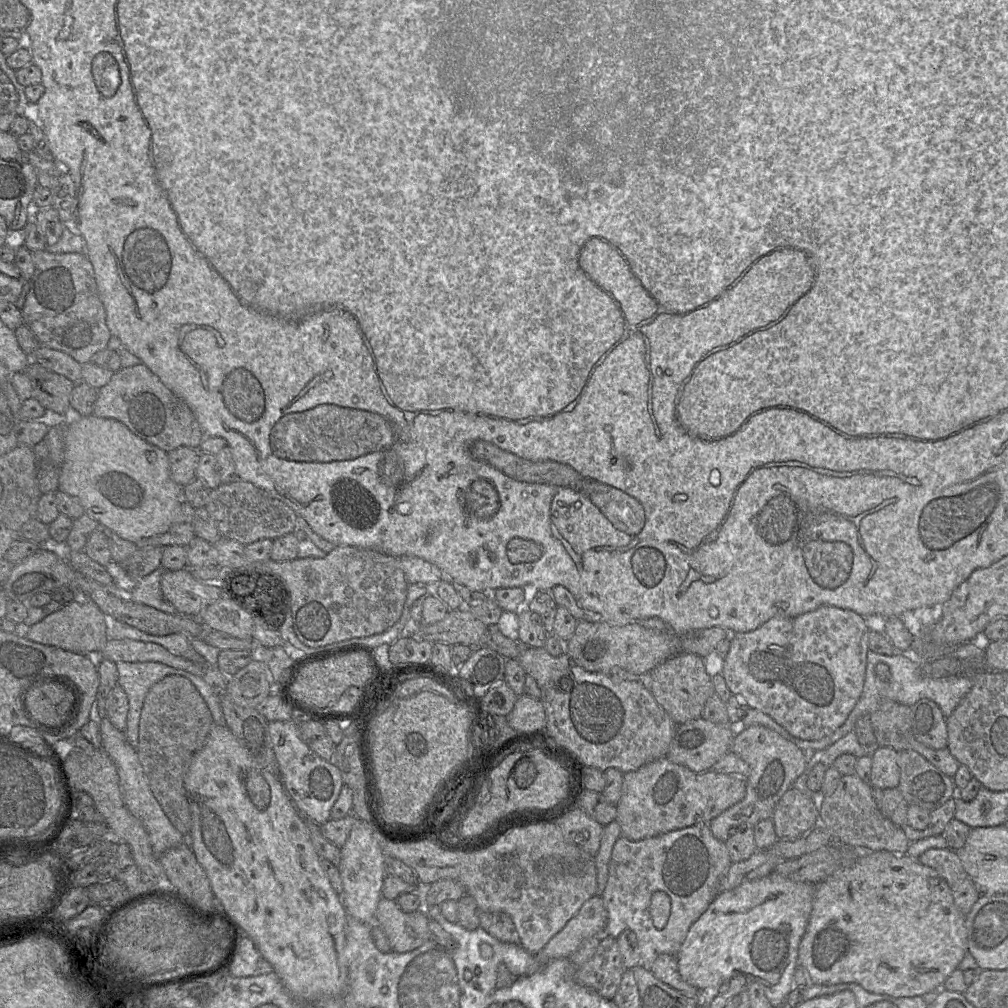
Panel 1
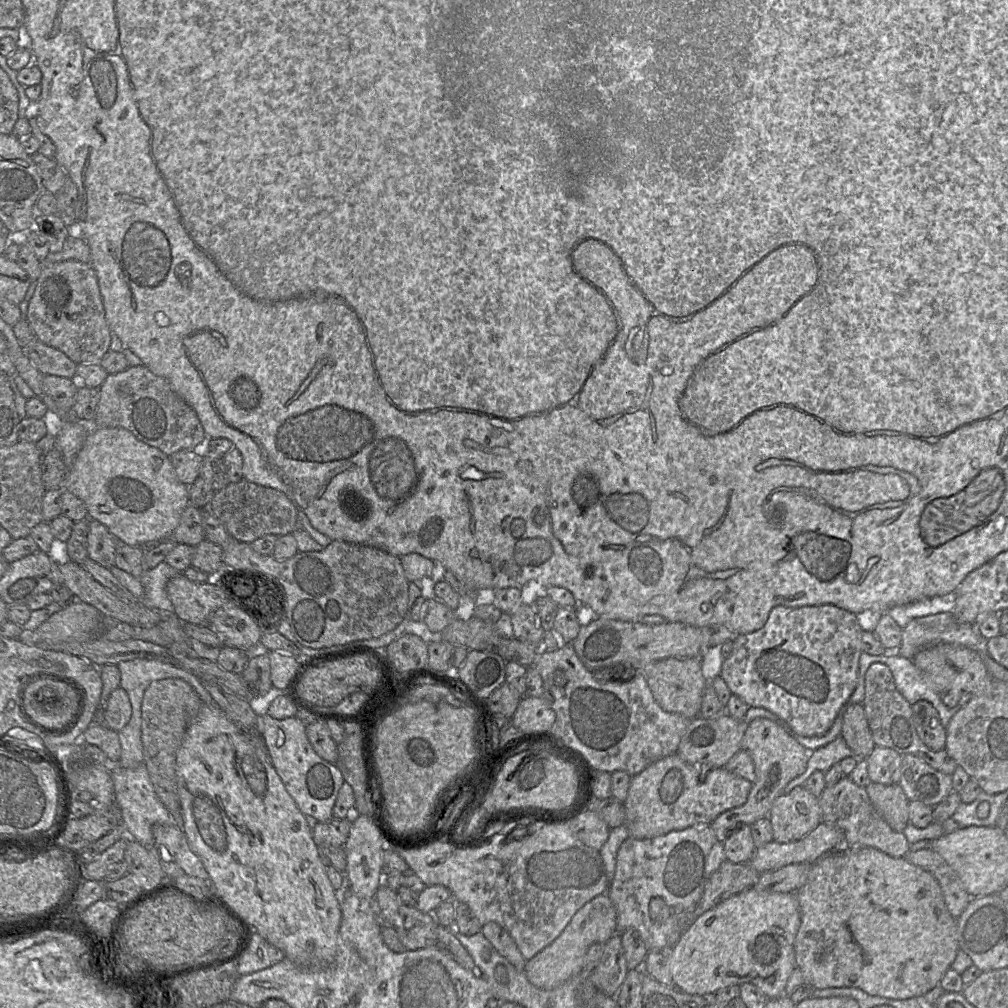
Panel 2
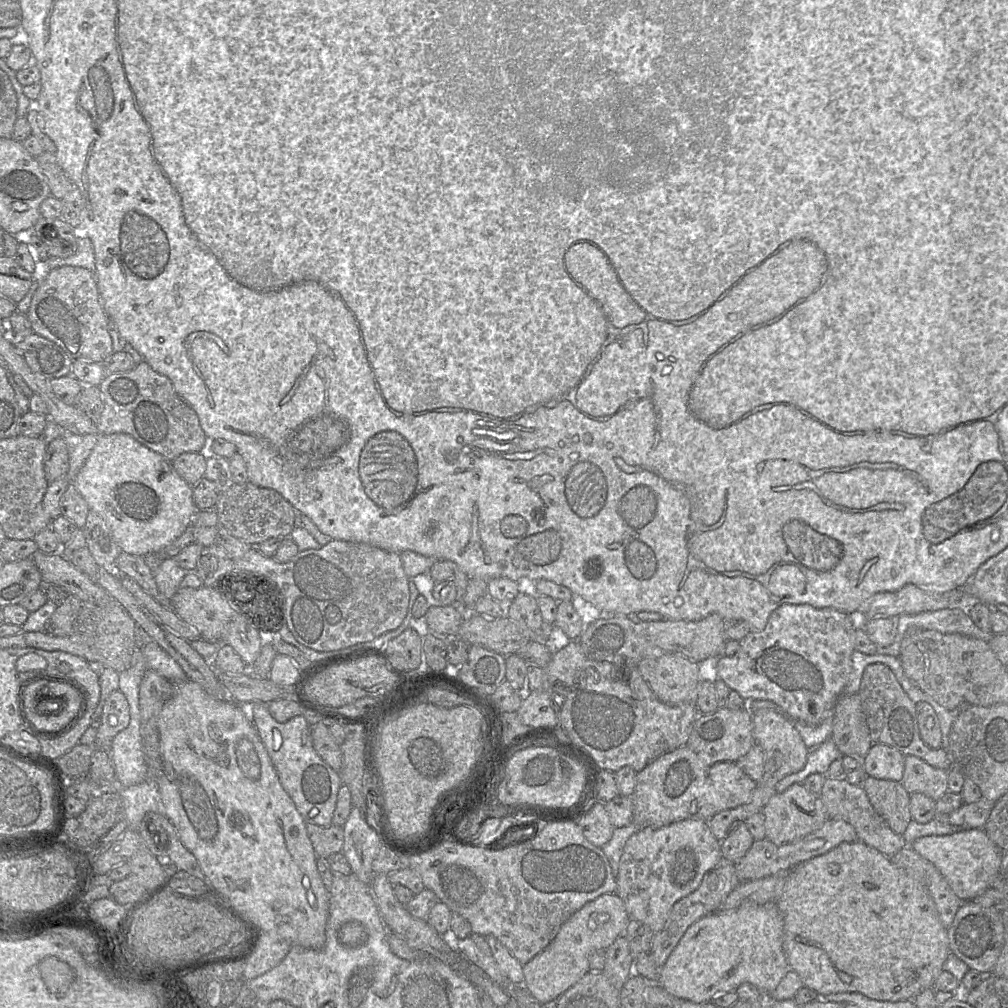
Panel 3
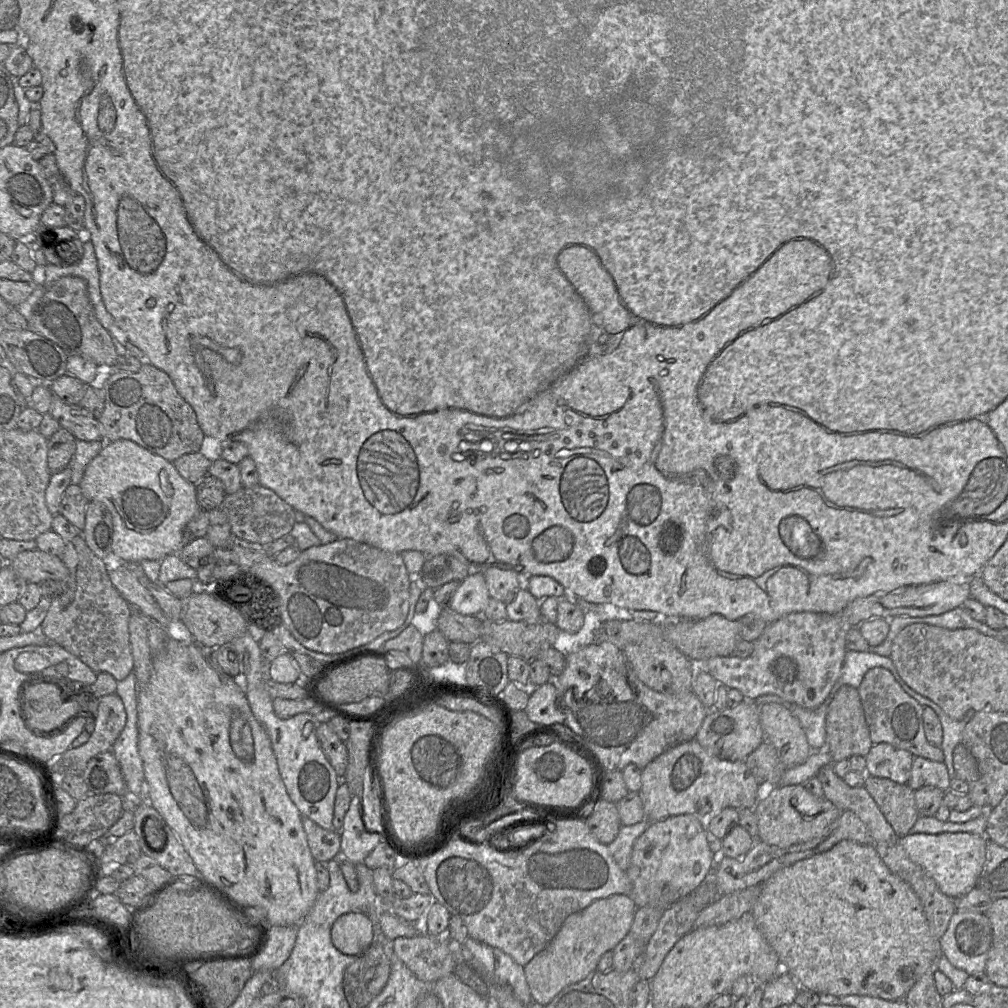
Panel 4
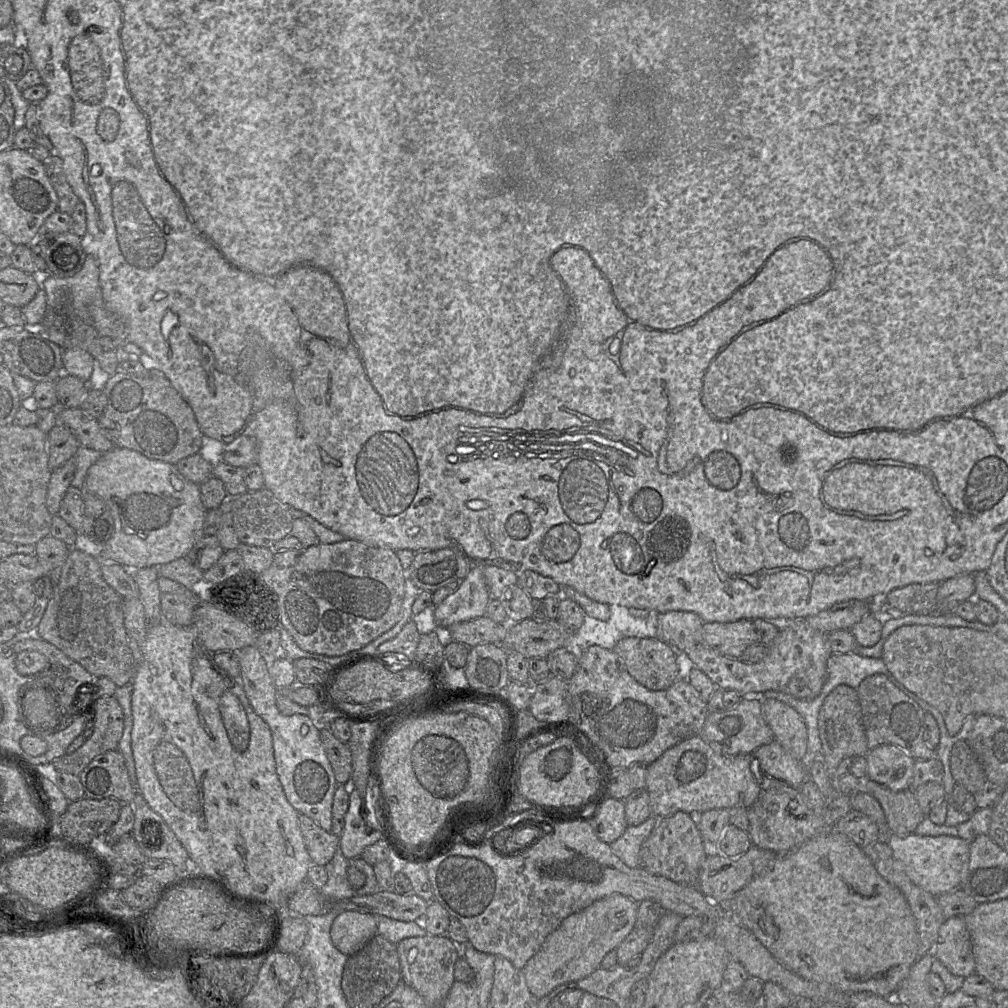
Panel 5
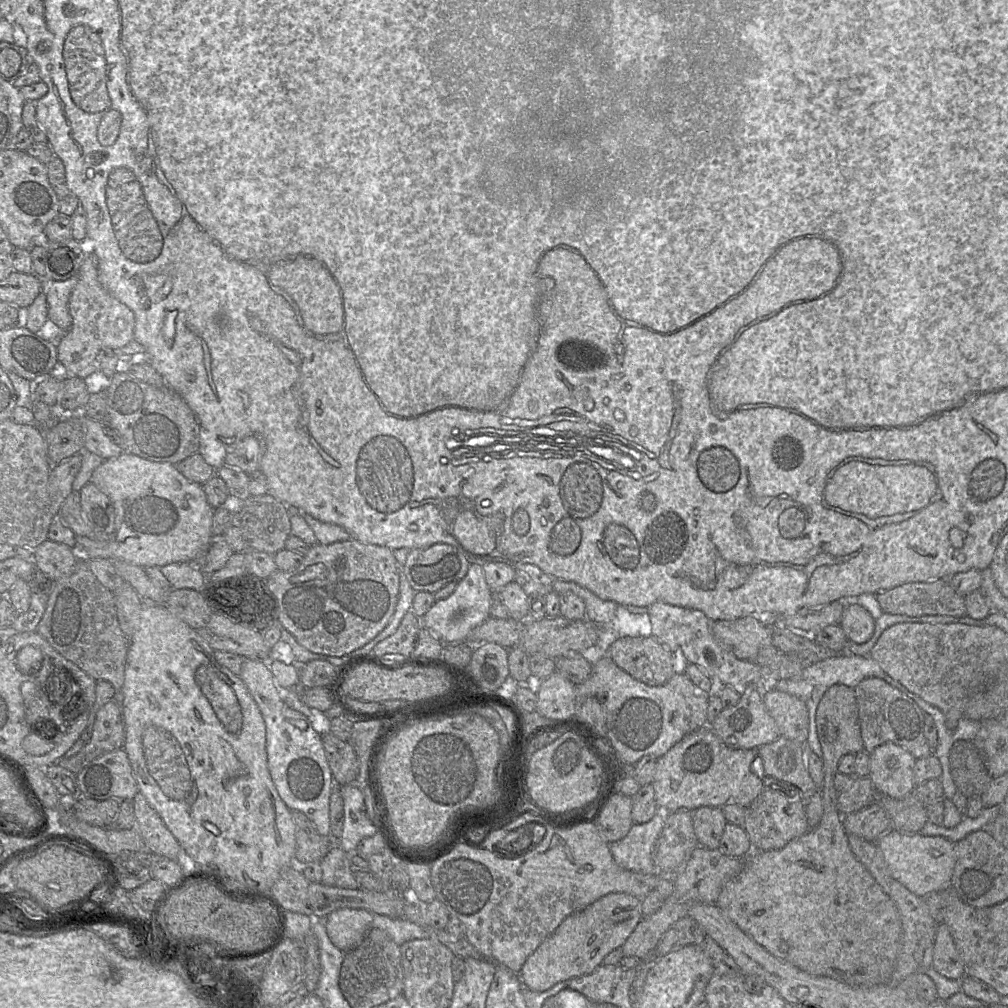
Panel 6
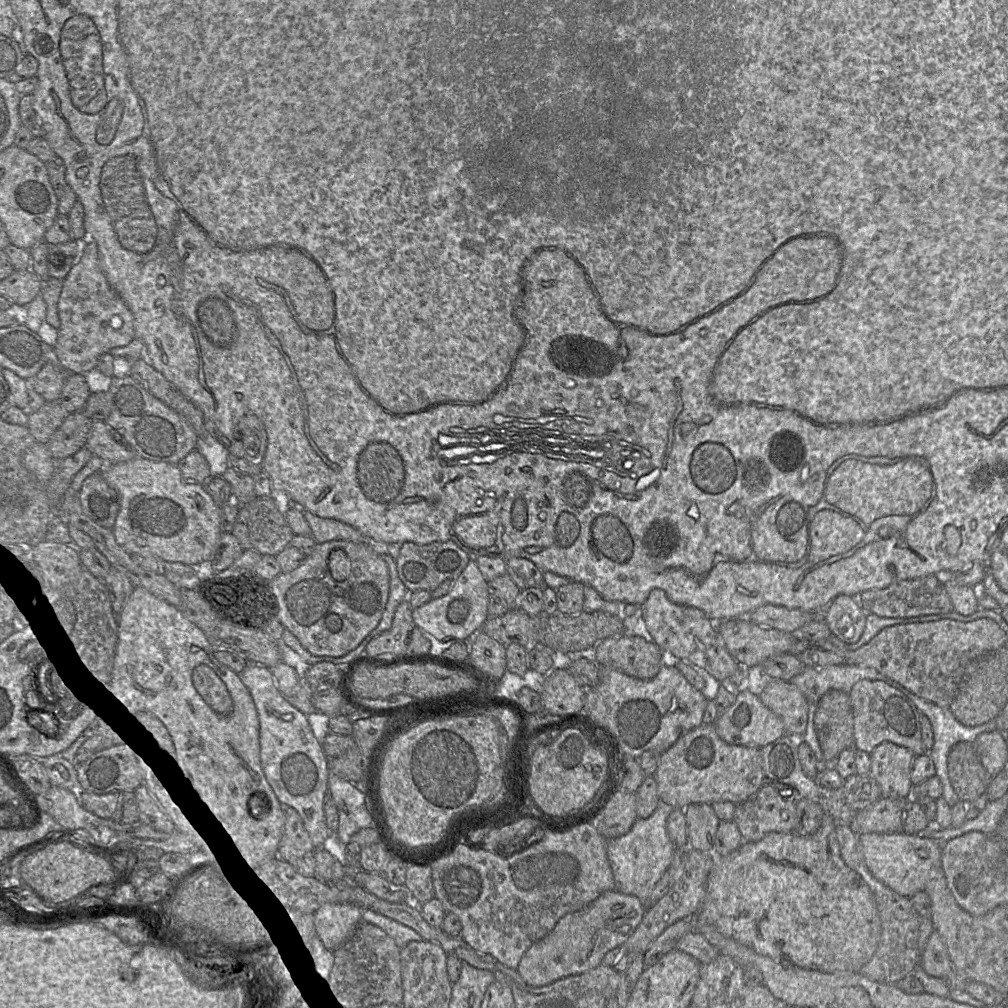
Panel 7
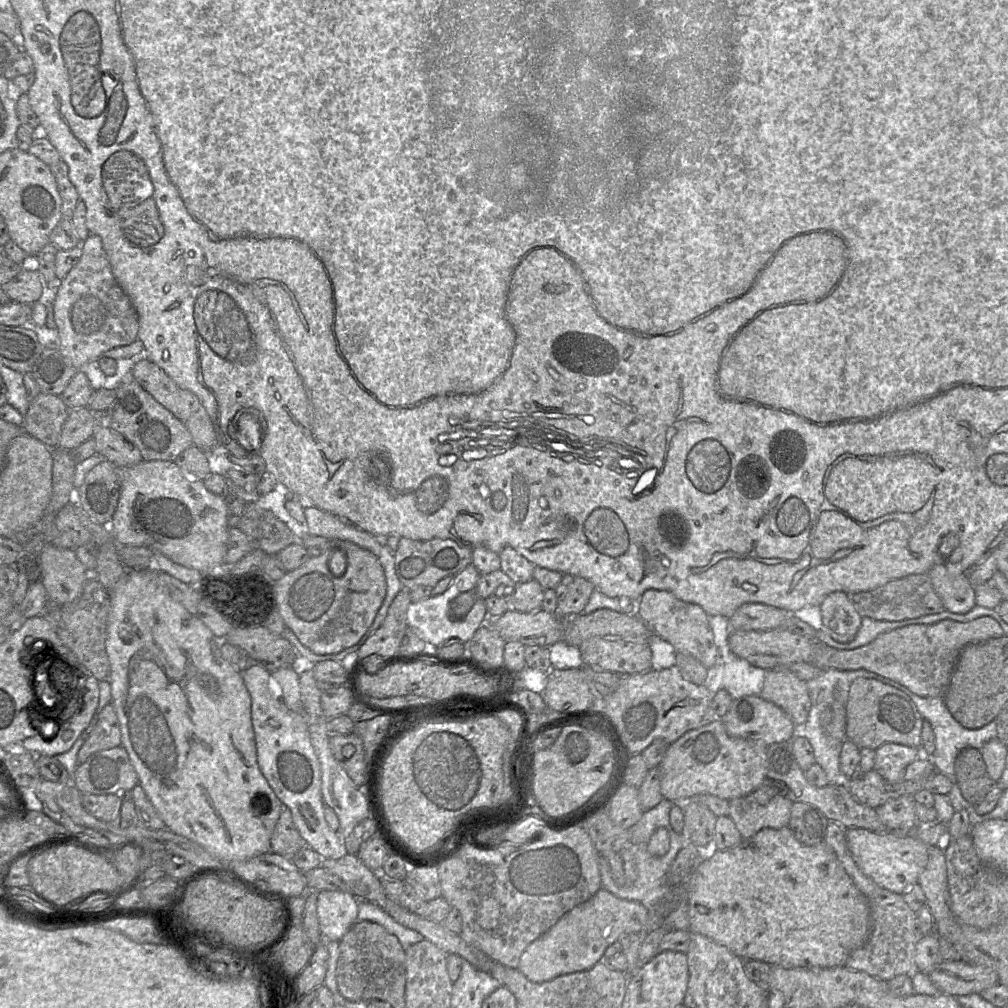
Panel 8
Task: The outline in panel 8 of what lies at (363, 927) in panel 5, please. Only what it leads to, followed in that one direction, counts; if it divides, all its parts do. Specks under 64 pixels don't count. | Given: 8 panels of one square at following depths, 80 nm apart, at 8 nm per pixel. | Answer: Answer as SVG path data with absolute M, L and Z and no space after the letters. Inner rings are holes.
M350 892L317 893L317 917L322 941L340 941L357 921L358 899Z

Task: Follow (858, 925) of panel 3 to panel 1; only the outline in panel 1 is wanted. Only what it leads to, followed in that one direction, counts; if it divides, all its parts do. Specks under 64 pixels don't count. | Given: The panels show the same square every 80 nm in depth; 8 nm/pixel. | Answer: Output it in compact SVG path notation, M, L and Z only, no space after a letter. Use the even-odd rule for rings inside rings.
M888 851L863 852L852 867L838 871L825 881L815 884L812 911L798 949L798 966L804 967L808 971L810 981L814 984L856 983L869 992L887 994L895 998L923 996L933 990L942 989L946 979L954 970L958 969L959 963L968 952L965 916L956 907L952 891L946 880L933 868L921 864L918 859L908 855Z

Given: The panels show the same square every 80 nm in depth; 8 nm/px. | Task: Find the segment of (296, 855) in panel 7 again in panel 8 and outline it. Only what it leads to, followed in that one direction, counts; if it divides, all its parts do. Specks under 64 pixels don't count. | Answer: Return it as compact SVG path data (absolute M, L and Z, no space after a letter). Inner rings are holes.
M281 804L281 814L270 840L270 850L284 857L291 857L307 846L294 825L291 810Z

